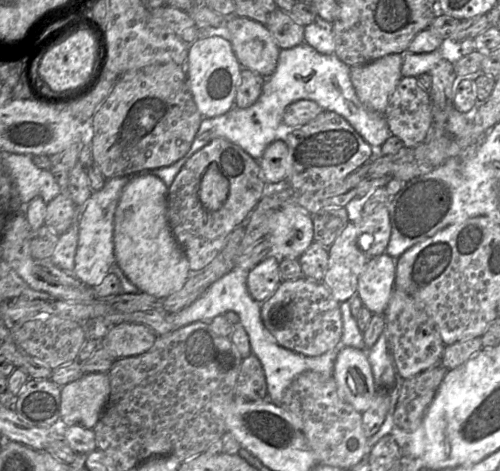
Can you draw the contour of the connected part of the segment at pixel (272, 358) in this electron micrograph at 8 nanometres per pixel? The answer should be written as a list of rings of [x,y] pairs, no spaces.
[[[235,266],[230,272],[210,285],[207,290],[192,304],[173,314],[175,329],[190,323],[210,321],[227,311],[234,311],[239,315],[240,324],[246,330],[252,353],[260,360],[266,377],[268,400],[282,404],[284,394],[293,380],[304,371],[315,371],[327,377],[332,377],[338,348],[331,349],[321,355],[306,356],[281,346],[271,332],[265,327],[261,317],[261,303],[254,300],[247,288],[249,271]]]

